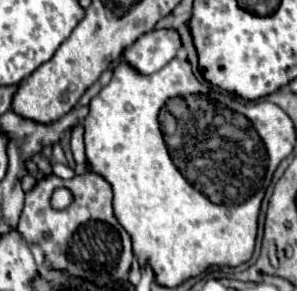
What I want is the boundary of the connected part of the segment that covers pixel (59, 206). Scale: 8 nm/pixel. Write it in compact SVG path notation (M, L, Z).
M61 187L53 192L50 205L56 211L64 211L71 204L72 200L73 196L71 192L67 188Z

